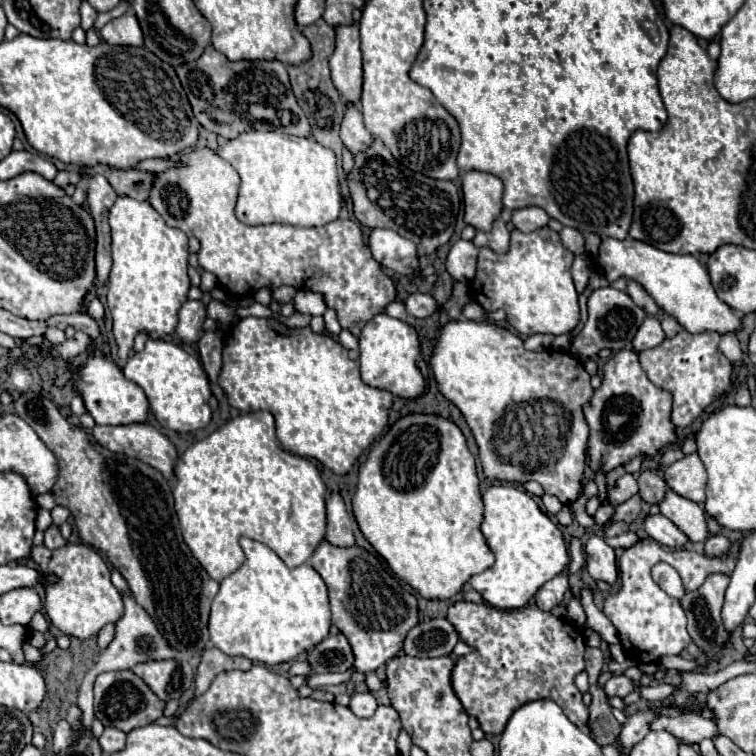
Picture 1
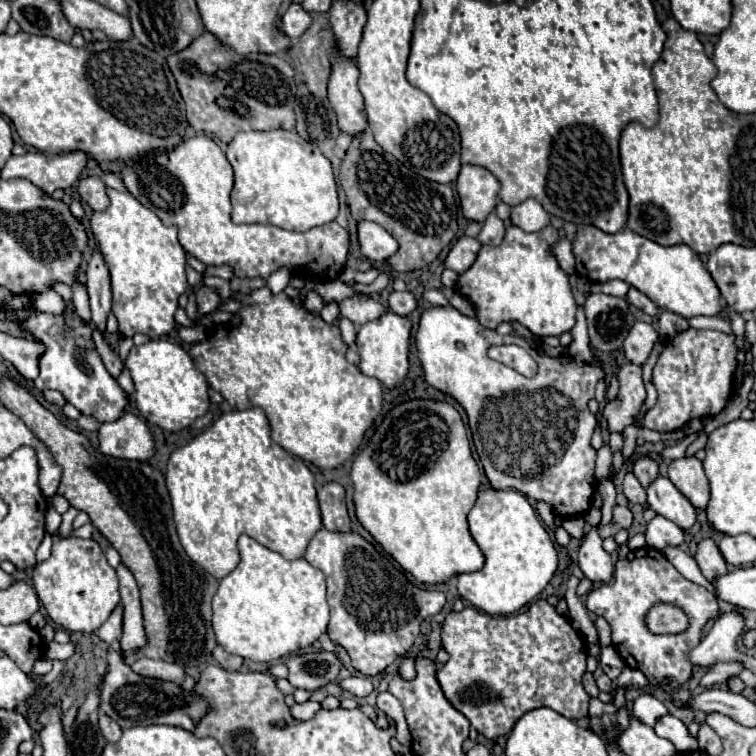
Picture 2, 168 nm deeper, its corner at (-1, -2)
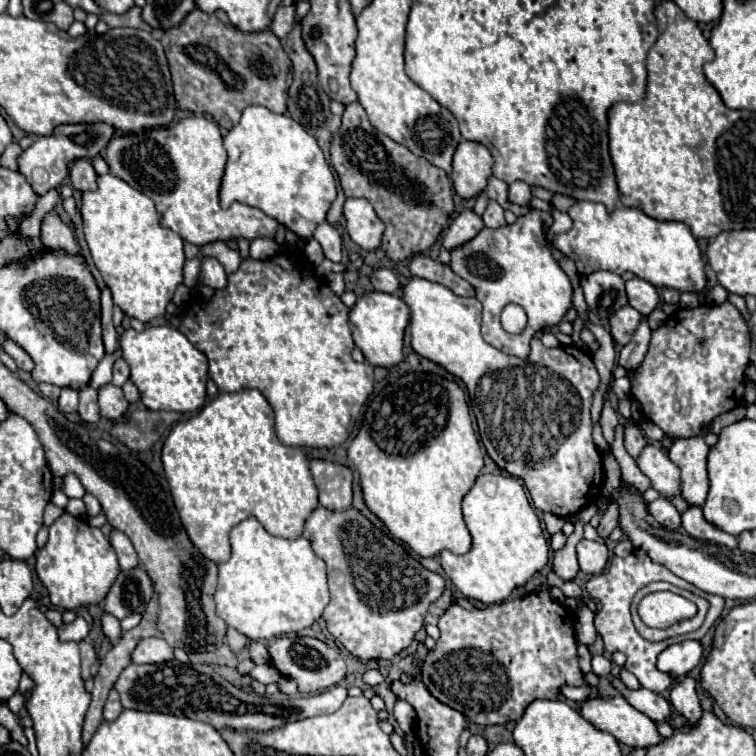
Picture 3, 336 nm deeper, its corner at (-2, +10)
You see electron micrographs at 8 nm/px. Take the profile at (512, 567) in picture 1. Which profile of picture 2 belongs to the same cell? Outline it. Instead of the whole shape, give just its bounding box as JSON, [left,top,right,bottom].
[457,488,559,616]

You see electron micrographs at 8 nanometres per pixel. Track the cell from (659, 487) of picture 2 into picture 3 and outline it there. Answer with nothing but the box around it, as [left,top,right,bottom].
[636,444,680,496]

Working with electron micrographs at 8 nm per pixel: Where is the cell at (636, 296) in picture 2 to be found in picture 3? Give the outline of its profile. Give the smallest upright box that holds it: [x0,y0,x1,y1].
[626,276,660,316]

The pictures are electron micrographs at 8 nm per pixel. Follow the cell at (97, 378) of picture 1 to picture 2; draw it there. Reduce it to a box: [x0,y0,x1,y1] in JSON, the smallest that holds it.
[23,306,129,422]

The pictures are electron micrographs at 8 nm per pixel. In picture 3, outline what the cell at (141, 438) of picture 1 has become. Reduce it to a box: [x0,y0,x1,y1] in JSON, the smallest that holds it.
[98,384,128,420]

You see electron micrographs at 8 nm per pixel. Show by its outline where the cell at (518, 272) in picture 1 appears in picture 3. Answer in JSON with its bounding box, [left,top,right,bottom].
[450,210,572,356]

